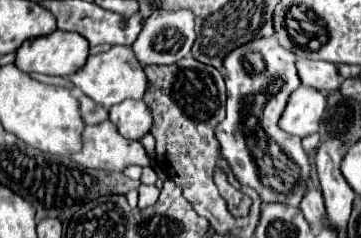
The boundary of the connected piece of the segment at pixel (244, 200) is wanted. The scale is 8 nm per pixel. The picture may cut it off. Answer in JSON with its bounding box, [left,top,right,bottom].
[214,167,252,217]

